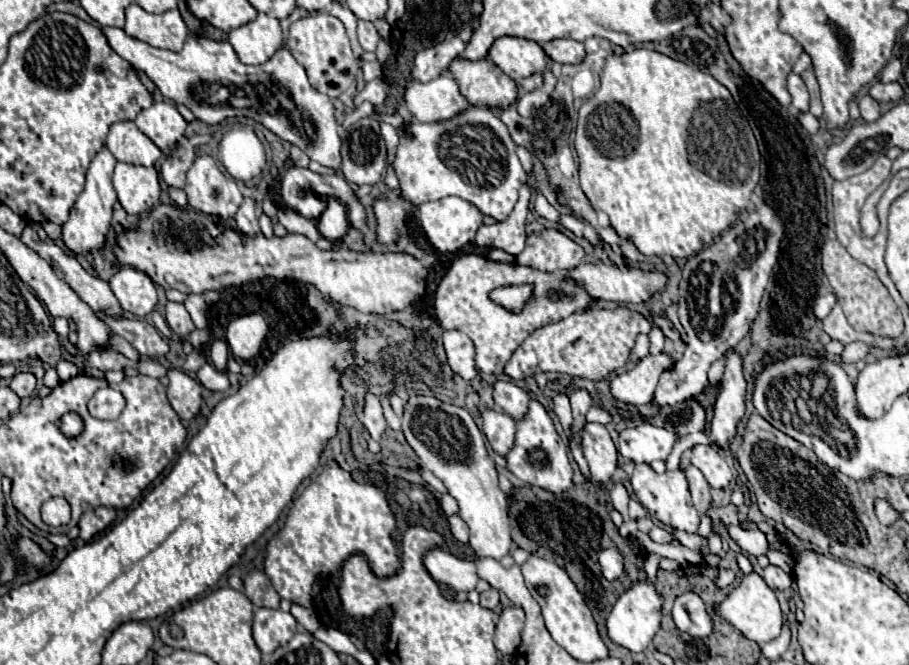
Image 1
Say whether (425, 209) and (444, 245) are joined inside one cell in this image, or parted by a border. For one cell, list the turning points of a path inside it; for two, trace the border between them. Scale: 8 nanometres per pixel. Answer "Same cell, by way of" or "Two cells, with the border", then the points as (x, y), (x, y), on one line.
Same cell, by way of (440, 243)

